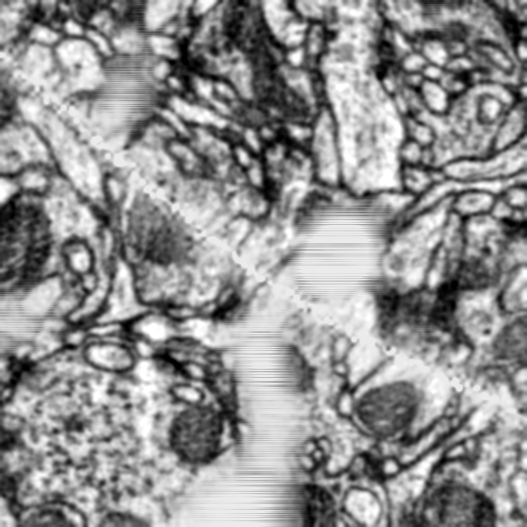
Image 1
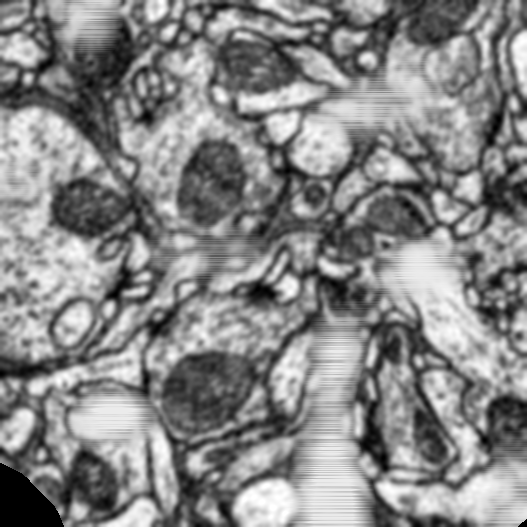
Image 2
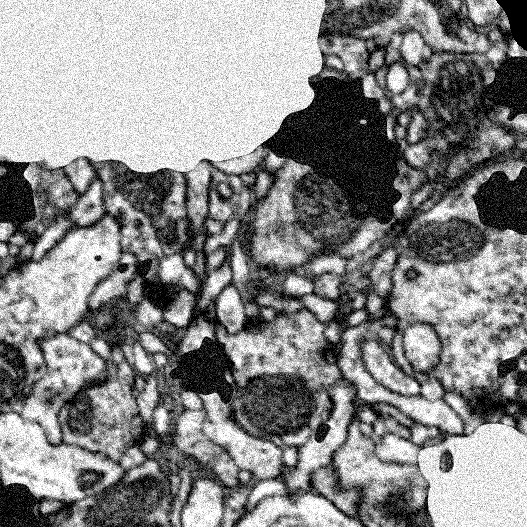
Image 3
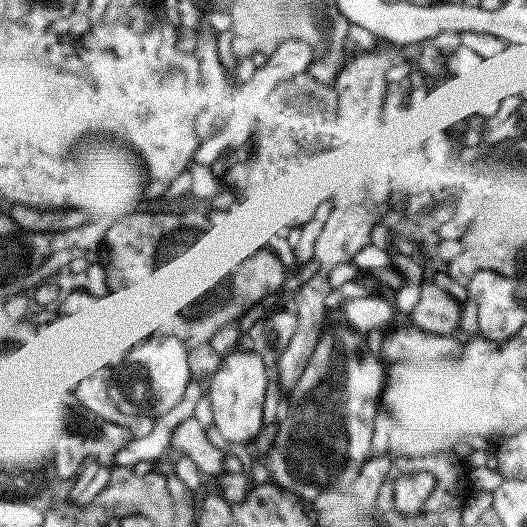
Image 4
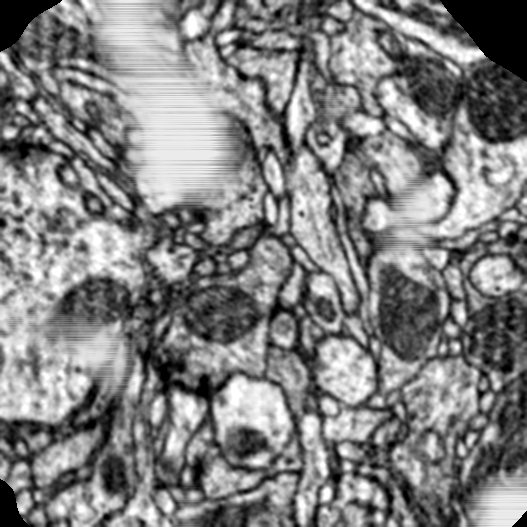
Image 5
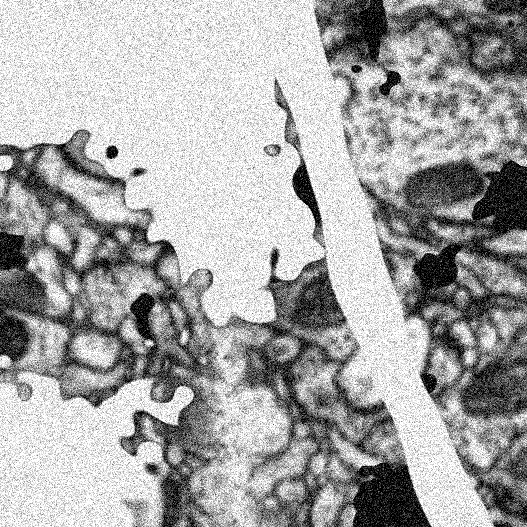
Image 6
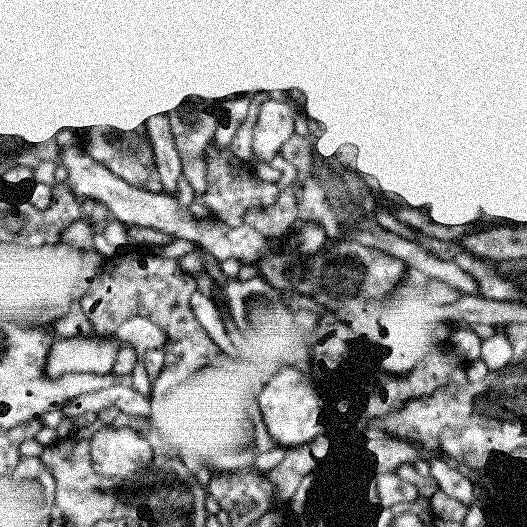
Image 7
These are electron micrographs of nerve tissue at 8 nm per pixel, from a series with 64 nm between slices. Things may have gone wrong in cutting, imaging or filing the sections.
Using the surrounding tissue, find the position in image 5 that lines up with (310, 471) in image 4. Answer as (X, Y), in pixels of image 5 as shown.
(418, 332)

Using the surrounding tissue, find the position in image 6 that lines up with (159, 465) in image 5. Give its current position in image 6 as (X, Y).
(470, 310)

